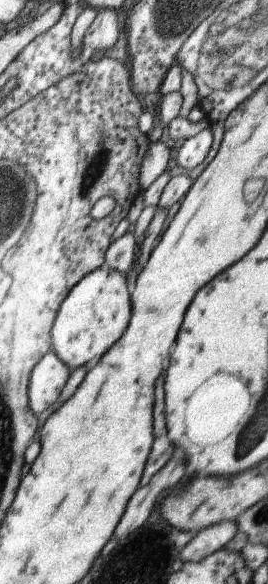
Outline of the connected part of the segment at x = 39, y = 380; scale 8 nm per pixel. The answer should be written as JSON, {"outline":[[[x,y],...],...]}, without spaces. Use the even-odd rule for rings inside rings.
{"outline":[[[53,349],[36,365],[30,379],[30,403],[37,415],[59,401],[71,374],[70,365]]]}

